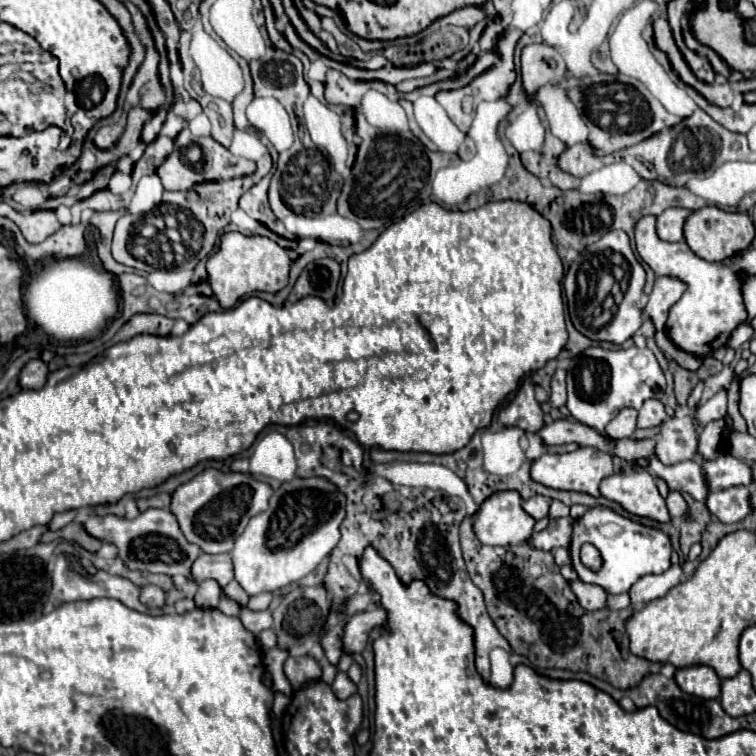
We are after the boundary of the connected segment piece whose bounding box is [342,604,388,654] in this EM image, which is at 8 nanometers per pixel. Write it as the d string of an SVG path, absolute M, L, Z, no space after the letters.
M378 604L372 610L364 610L364 612L358 612L358 614L350 616L348 622L346 622L344 636L342 636L344 650L352 652L352 654L362 652L366 642L368 642L370 630L372 628L382 628L386 624L388 624L388 614Z

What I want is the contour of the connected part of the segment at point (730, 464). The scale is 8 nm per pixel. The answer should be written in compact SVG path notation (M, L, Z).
M722 454L712 462L702 462L710 490L730 488L730 486L752 486L752 468L748 462L734 458L732 454Z

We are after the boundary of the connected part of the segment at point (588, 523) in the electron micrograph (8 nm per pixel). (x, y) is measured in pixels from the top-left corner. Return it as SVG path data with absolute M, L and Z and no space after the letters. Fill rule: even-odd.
M596 506L596 508L590 508L578 520L574 520L574 532L572 532L572 540L570 540L572 568L576 570L580 580L602 586L608 594L628 592L630 586L638 578L642 578L646 574L666 572L670 568L670 554L672 554L672 544L670 544L668 534L664 534L658 528L650 528L650 526L634 522L626 516L620 516L610 508ZM610 526L616 526L616 528L610 528ZM586 542L594 544L602 554L604 564L602 564L600 572L592 572L580 562L580 546Z

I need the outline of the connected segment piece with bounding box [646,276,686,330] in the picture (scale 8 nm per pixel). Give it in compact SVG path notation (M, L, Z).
M658 276L654 282L654 290L650 294L650 300L646 304L646 312L656 324L656 330L664 330L668 310L670 306L682 296L686 290L686 284L682 280L676 280L672 276Z

